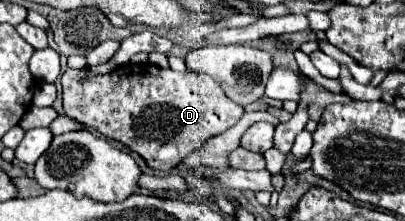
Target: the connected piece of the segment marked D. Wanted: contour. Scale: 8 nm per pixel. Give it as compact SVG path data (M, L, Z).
M126 64L110 74L94 76L86 82L80 82L82 74L84 74L82 70L66 70L60 76L64 114L68 114L70 118L78 120L88 128L98 130L106 138L122 142L132 152L138 152L152 170L176 168L186 156L198 150L200 144L204 144L208 138L226 132L226 128L232 128L244 114L244 108L232 102L220 88L220 84L214 82L212 76L192 70L174 72L170 68L162 70L154 64Z

